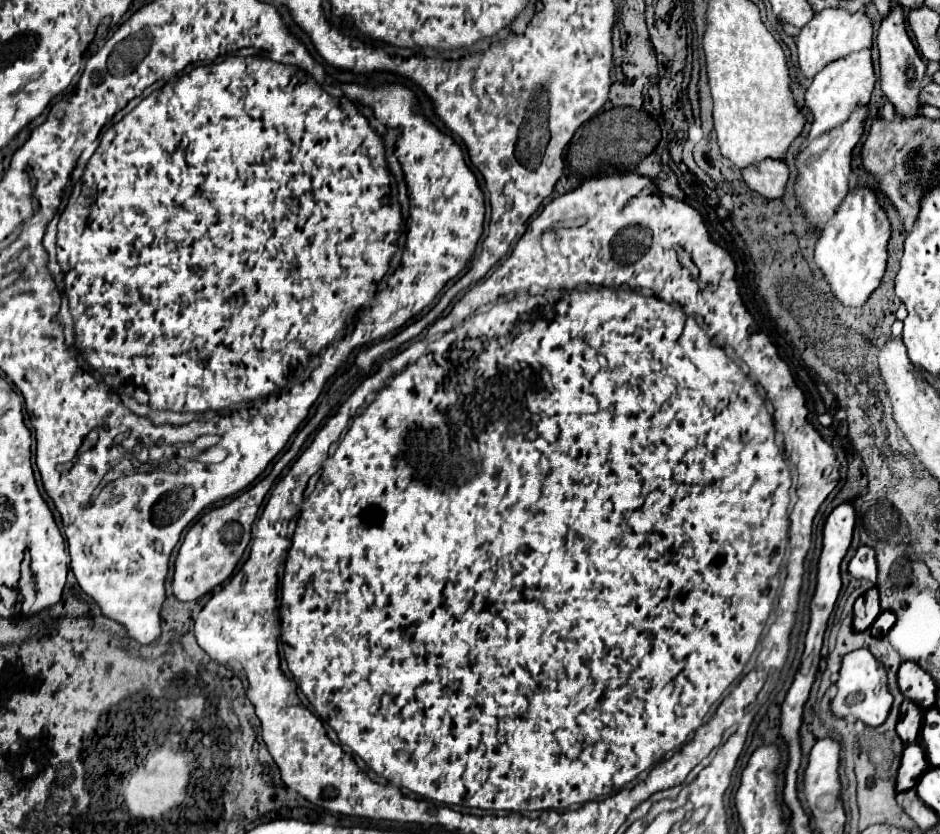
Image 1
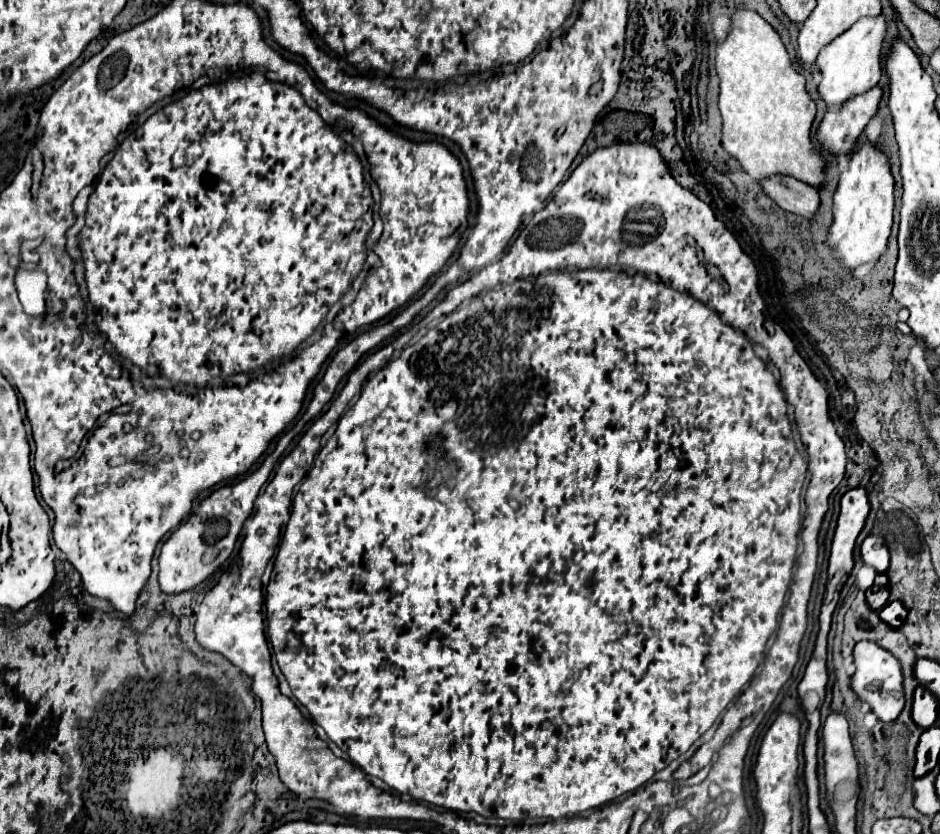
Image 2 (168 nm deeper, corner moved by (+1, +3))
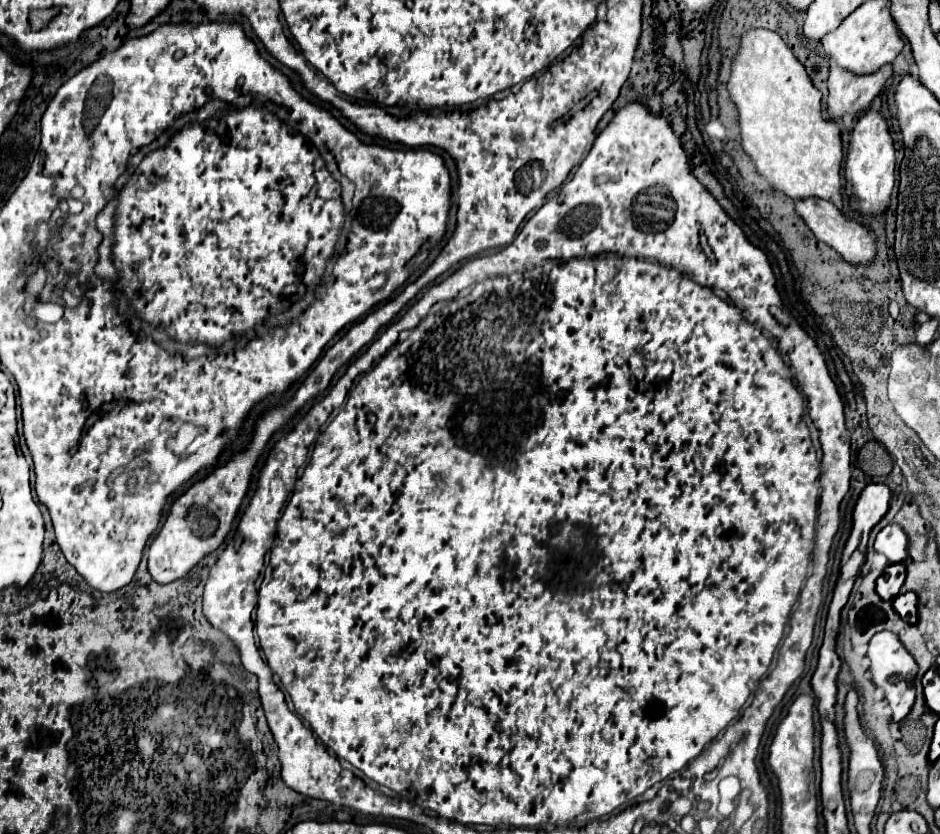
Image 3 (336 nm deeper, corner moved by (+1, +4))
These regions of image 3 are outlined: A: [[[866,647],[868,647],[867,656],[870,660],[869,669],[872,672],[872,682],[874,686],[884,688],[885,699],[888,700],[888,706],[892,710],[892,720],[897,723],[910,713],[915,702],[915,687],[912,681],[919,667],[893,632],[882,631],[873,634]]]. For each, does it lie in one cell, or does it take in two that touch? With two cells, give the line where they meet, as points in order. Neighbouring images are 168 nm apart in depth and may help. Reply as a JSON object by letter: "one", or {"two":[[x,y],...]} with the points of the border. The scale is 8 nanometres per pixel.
{"A":"one"}

